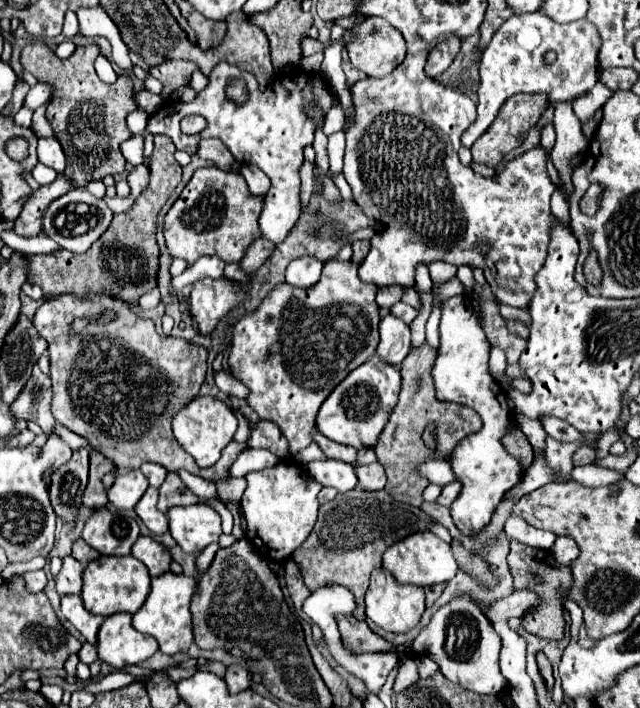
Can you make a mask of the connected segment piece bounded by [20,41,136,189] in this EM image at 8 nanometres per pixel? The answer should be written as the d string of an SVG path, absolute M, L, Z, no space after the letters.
M30 43L22 49L22 65L38 81L54 85L54 99L48 103L46 119L66 153L64 177L72 181L76 189L86 187L90 181L100 181L106 175L124 173L126 159L120 153L120 143L130 139L132 133L126 127L126 115L136 109L134 87L116 87L98 79L94 71L94 59L98 47L76 47L68 59L58 59L44 43Z

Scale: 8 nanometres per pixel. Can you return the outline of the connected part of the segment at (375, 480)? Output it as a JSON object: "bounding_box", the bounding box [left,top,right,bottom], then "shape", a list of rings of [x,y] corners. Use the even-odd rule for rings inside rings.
{"bounding_box":[356,463,387,491],"shape":[[[380,463],[356,465],[356,477],[358,477],[358,487],[364,491],[380,491],[387,482],[384,467],[380,467]]]}

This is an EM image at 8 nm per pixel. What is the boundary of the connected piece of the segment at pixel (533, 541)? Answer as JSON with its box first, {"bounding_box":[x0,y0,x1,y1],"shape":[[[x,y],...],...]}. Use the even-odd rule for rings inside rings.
{"bounding_box":[504,515,556,549],"shape":[[[510,515],[506,519],[504,531],[506,531],[508,537],[512,537],[512,539],[516,539],[516,541],[522,544],[538,547],[538,549],[550,549],[552,543],[556,541],[556,535],[554,533],[546,533],[542,529],[536,529],[536,527],[528,525],[518,515]]]}

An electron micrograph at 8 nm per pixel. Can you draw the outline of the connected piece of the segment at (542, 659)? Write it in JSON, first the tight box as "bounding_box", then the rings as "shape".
{"bounding_box":[538,653,554,689],"shape":[[[538,653],[538,667],[540,667],[540,673],[542,673],[542,677],[546,679],[546,685],[552,689],[552,685],[554,685],[554,679],[552,679],[552,665],[550,665],[550,661],[546,659],[546,655],[544,653]]]}

